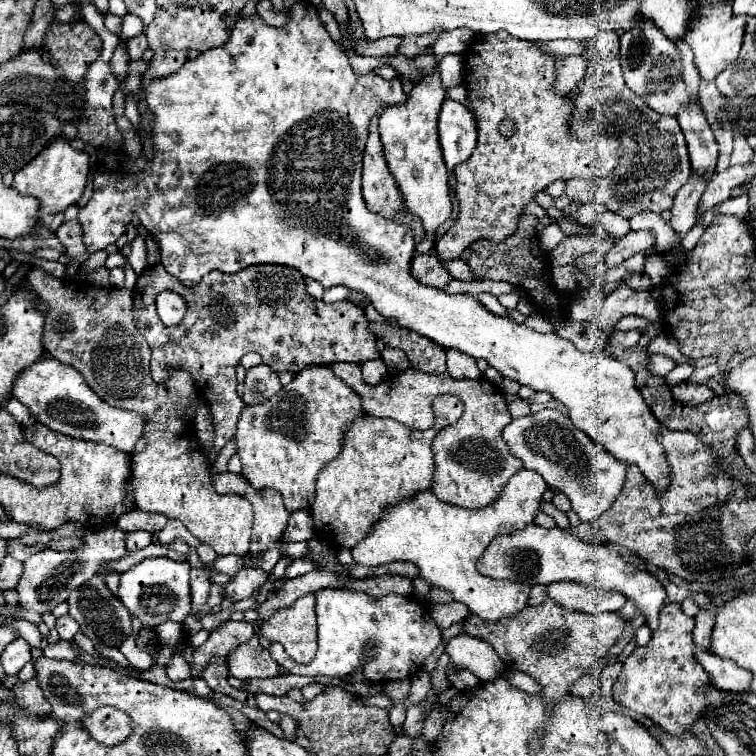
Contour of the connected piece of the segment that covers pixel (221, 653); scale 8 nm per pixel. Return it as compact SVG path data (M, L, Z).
M228 620L224 624L220 624L218 630L210 632L208 642L204 642L202 646L198 646L192 654L192 662L190 662L190 676L192 678L202 678L202 672L206 670L206 666L210 664L212 658L226 658L232 650L236 650L238 646L242 646L244 642L250 642L250 638L256 634L256 626L258 622L234 622Z

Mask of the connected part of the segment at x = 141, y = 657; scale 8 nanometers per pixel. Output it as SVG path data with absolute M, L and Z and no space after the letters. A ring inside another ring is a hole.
M132 615L134 633L128 637L119 647L124 654L131 667L140 671L146 670L155 664L154 659L150 654L140 650L136 645L138 631L141 629L141 622Z

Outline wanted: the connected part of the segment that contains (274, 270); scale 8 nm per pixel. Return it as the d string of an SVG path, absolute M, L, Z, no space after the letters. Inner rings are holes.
M148 266L134 286L134 324L146 338L152 360L152 380L162 384L170 370L188 370L196 382L200 398L208 402L214 416L214 448L202 448L208 462L236 434L238 418L244 410L236 394L236 366L248 352L258 352L272 370L298 374L312 364L336 364L376 360L376 338L368 334L368 320L358 306L342 300L324 304L306 292L302 274L288 266L248 266L236 274L206 274L200 286L188 290L168 276L164 266ZM172 290L186 300L186 316L178 326L164 326L156 314L156 296Z

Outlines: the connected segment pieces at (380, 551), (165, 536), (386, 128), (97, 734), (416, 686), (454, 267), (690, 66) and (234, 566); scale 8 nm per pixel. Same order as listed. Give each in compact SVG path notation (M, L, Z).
M524 468L510 478L508 486L504 488L502 498L498 498L492 506L488 506L484 510L468 510L468 508L458 508L458 506L446 504L446 502L438 500L430 490L426 494L416 494L416 496L400 502L400 506L394 506L392 510L388 510L388 514L384 514L384 518L380 518L380 522L372 528L372 534L364 542L360 542L360 546L356 546L352 550L352 558L356 564L362 564L362 566L384 566L384 564L398 562L398 560L412 562L420 570L418 576L424 578L430 588L440 588L440 590L450 592L452 600L468 606L468 610L472 614L480 616L484 620L488 618L490 622L496 622L510 614L522 612L528 606L528 596L530 596L532 586L528 586L524 582L512 582L512 580L490 580L476 570L476 560L482 556L482 552L492 542L492 538L502 536L502 534L512 534L514 530L522 530L534 522L536 514L540 512L542 494L546 488L548 486L546 486L544 478L540 478L540 474Z
M168 520L168 524L158 532L158 544L170 544L170 542L174 542L176 538L182 538L184 542L188 542L188 544L194 546L194 548L198 548L198 546L202 544L196 536L192 536L192 534L186 530L186 526L184 526L180 520Z
M456 28L456 30L442 32L433 45L436 60L434 72L428 74L418 84L414 84L414 88L408 94L408 100L404 104L390 106L380 116L380 138L384 144L388 168L398 182L406 208L422 220L424 230L426 230L424 240L416 248L418 254L428 254L434 250L434 242L436 242L434 234L436 234L438 226L444 224L452 214L452 202L450 202L450 194L448 194L448 172L446 172L446 166L442 160L442 148L438 144L438 114L440 114L444 94L446 94L442 80L440 80L440 72L438 72L438 62L446 54L464 53L472 36L474 36L474 32L468 28Z
M102 706L96 708L82 718L82 728L100 744L104 746L116 746L128 740L132 734L132 720L126 712L112 708L112 706Z
M426 670L416 672L416 676L412 676L412 692L404 700L404 708L410 708L412 704L420 702L428 694L428 690L430 690L430 674Z
M460 258L444 262L444 268L458 280L466 280L466 282L474 280L474 278L468 278L468 266L464 266L464 260L460 260Z
M676 42L680 54L682 54L682 62L684 62L684 82L688 86L688 92L690 96L696 96L698 94L698 86L700 86L700 74L694 66L694 56L692 56L692 48L686 44L686 42Z
M218 556L212 564L206 566L206 570L224 572L224 574L230 574L230 576L240 572L242 568L244 568L244 560L240 556Z

